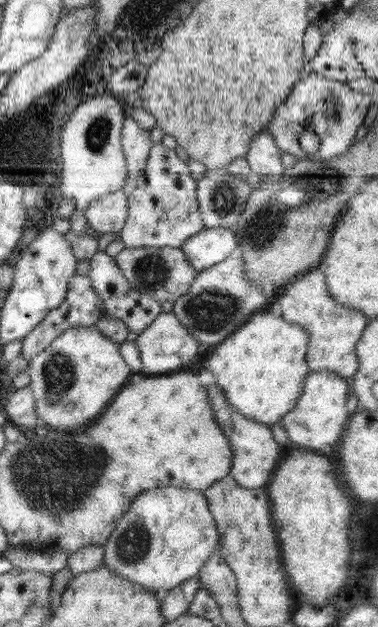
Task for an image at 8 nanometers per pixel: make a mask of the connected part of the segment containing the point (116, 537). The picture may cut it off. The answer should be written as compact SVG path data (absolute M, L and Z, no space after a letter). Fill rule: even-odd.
M164 486L150 488L150 492L142 492L136 496L132 506L122 515L117 527L105 543L103 563L110 570L117 572L122 579L134 581L159 595L177 587L181 582L196 577L204 564L219 548L221 537L210 511L208 499L199 490Z

